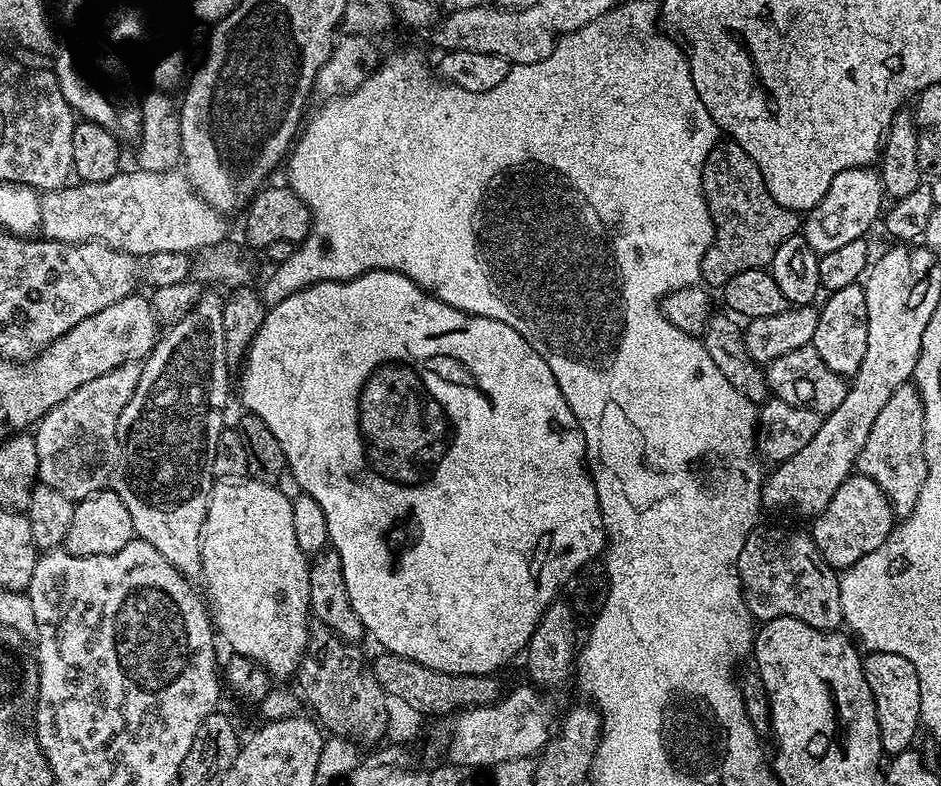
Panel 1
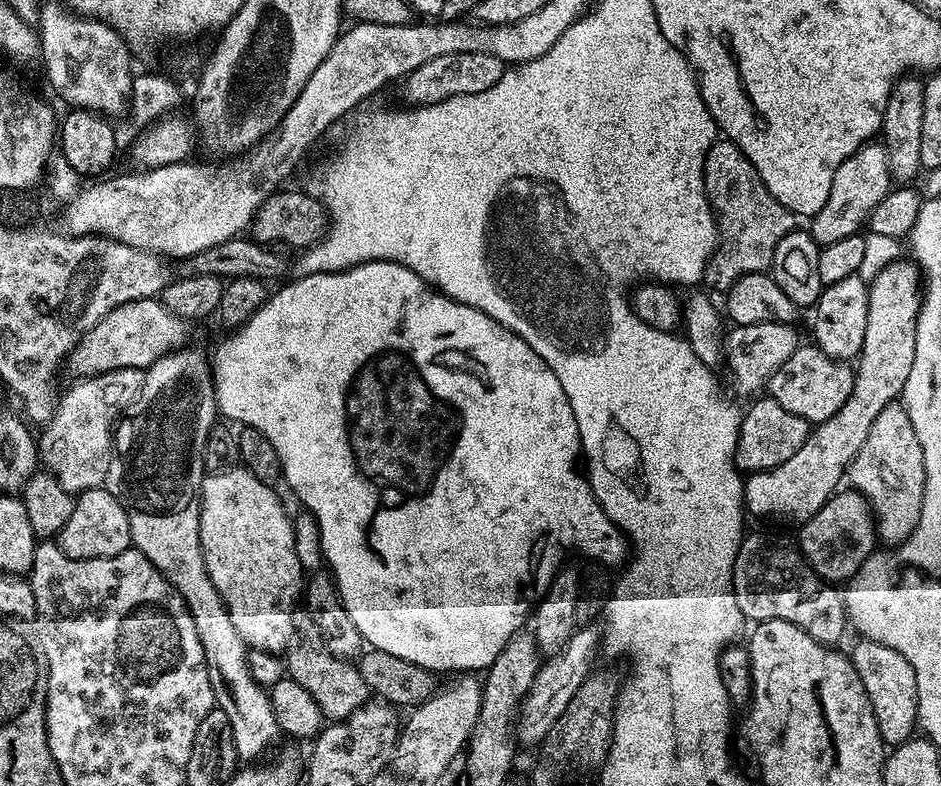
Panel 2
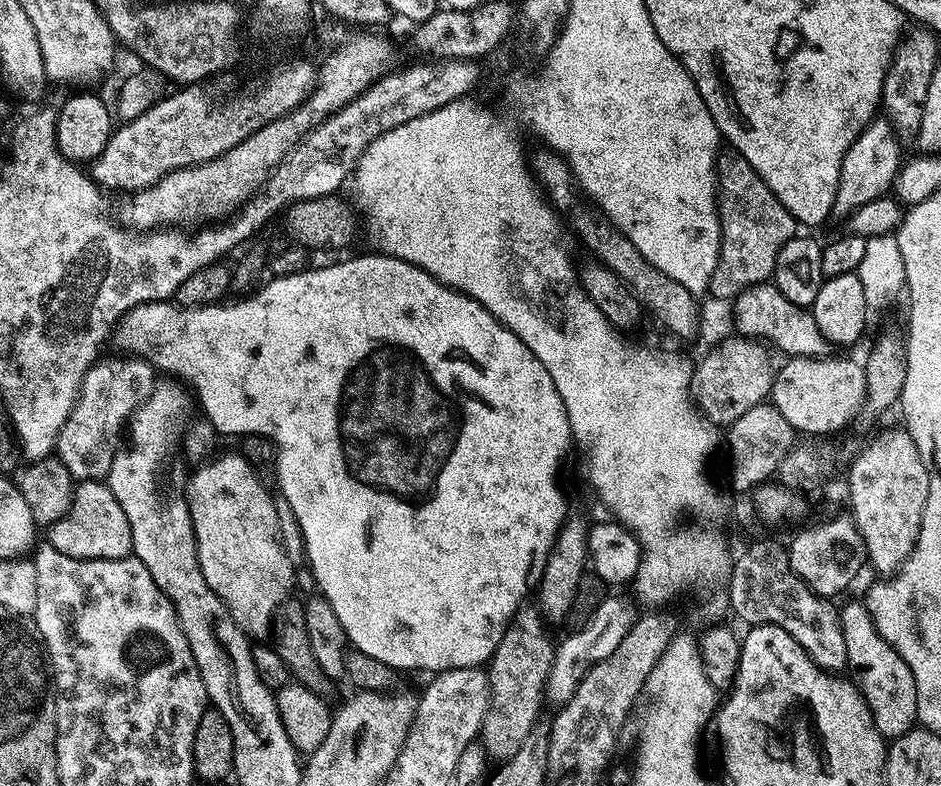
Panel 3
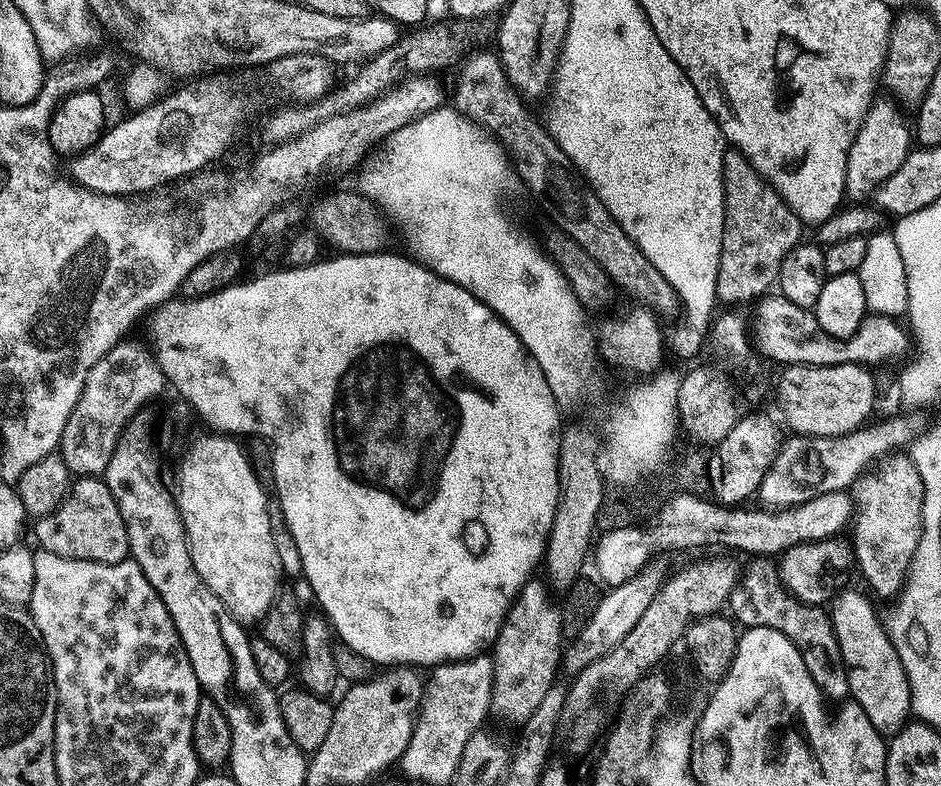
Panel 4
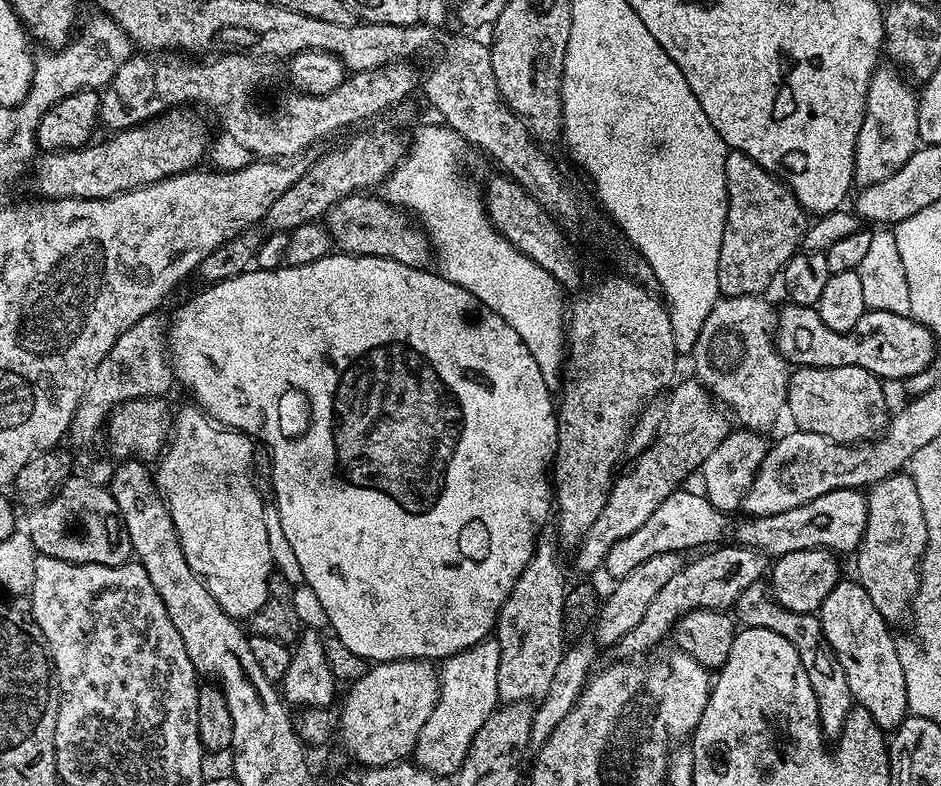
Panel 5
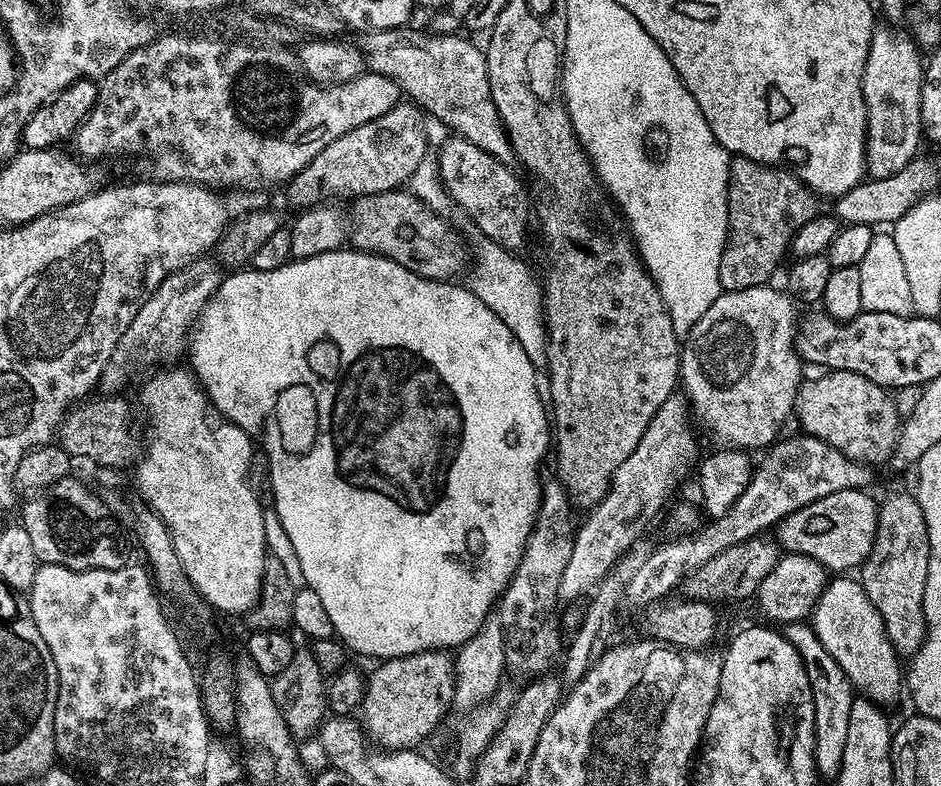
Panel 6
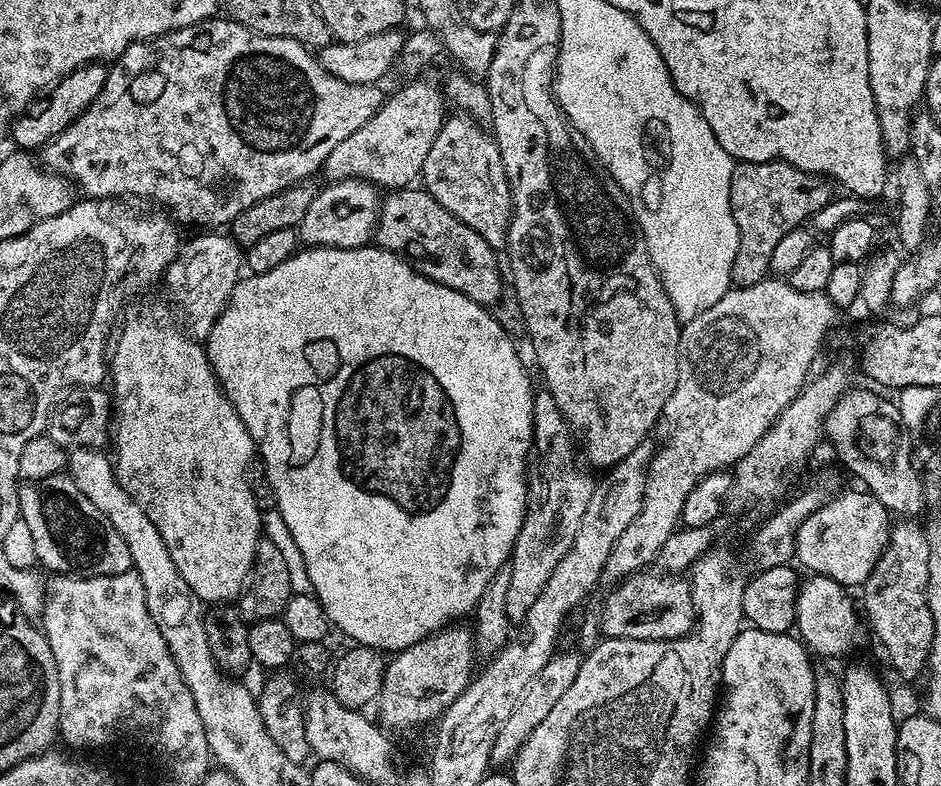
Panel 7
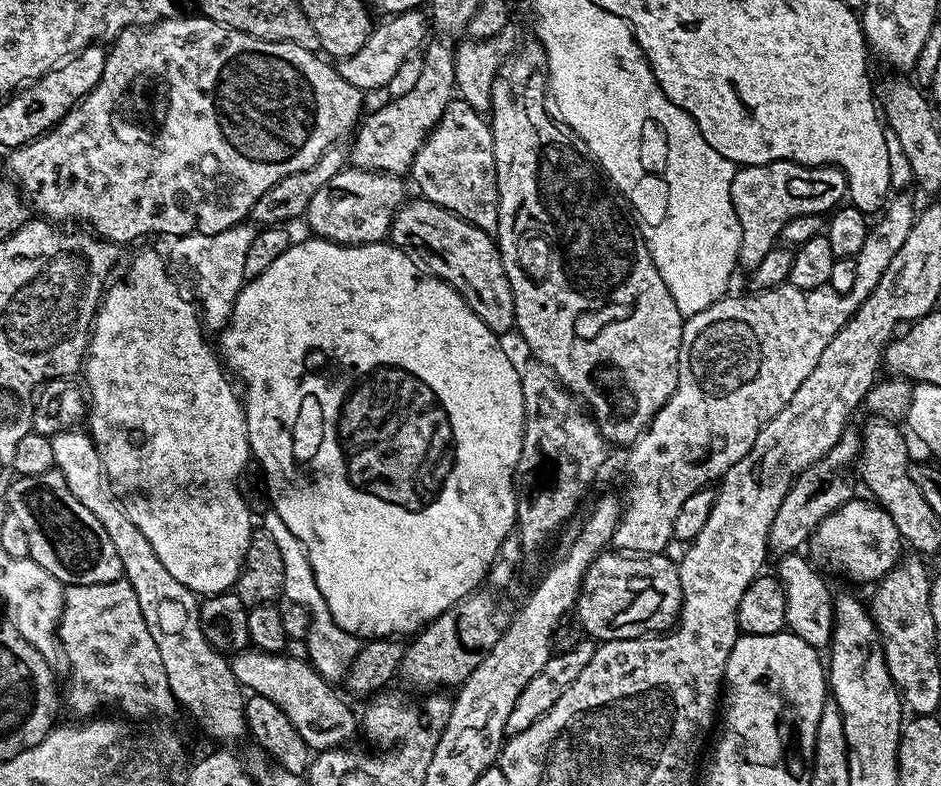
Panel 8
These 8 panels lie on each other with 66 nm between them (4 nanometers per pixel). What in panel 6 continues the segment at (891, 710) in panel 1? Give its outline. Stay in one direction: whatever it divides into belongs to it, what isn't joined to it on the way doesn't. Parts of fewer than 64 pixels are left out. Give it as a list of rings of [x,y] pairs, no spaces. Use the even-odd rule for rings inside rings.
[[[840,574],[829,579],[812,608],[810,623],[818,642],[826,646],[826,651],[834,657],[834,662],[842,666],[846,678],[850,678],[853,689],[863,699],[873,704],[889,706],[899,698],[906,684],[906,676],[900,672],[901,657],[896,655],[894,646],[884,629],[882,616],[864,593],[859,579],[848,574]]]

